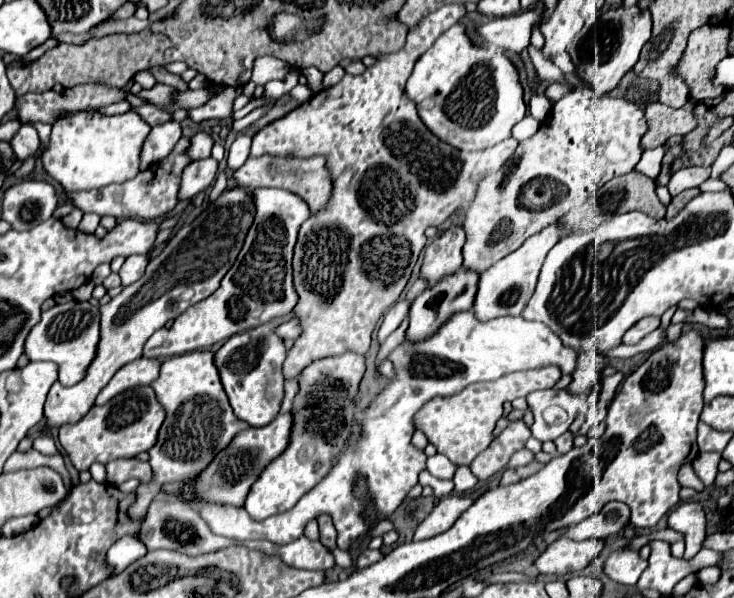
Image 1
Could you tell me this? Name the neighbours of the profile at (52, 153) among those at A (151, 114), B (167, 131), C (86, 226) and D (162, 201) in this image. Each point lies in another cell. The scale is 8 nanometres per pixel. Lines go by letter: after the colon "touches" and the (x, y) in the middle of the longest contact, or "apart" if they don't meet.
A: touches (141, 118)
B: touches (141, 147)
C: apart
D: touches (104, 186)

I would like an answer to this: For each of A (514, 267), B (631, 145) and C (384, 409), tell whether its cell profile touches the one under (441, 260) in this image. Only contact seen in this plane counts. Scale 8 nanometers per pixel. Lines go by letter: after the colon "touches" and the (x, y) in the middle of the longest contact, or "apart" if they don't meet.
A: apart
B: touches (463, 245)
C: apart

